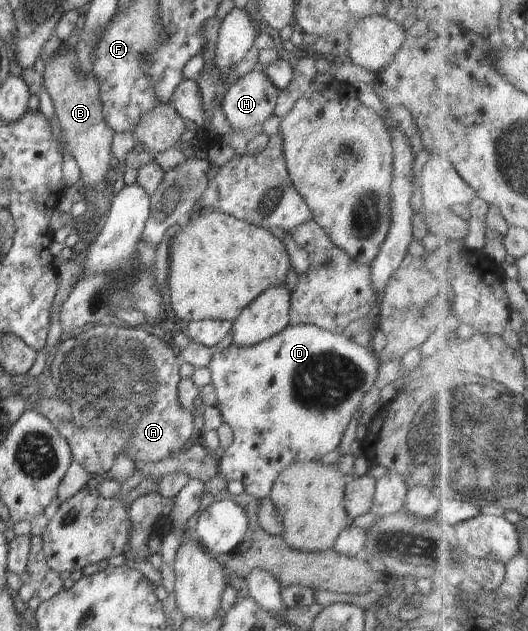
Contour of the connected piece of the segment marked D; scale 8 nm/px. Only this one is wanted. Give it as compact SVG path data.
M300 324L298 326L285 327L280 333L273 335L270 339L262 341L252 347L238 347L234 343L224 349L213 348L210 363L208 364L209 373L211 374L211 383L214 386L217 397L217 408L222 415L222 421L228 423L233 431L232 444L224 450L224 454L218 460L219 473L223 474L227 482L241 481L244 485L244 492L254 496L256 499L268 498L272 485L278 477L278 473L282 473L288 465L296 463L296 461L316 461L320 460L326 453L332 453L338 449L340 440L342 439L345 429L350 423L350 419L356 411L360 409L360 404L367 391L372 389L378 377L378 367L380 361L378 355L371 348L362 347L354 340L348 339L343 333L335 334L326 331L321 327L313 324Z

